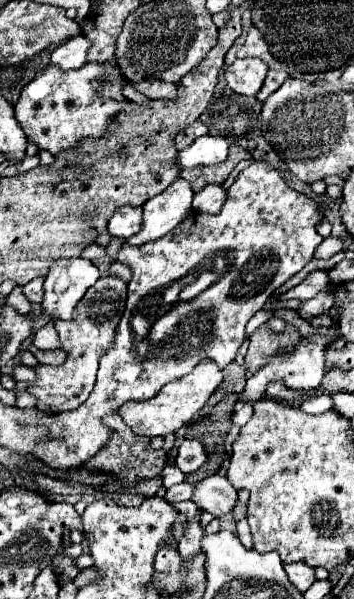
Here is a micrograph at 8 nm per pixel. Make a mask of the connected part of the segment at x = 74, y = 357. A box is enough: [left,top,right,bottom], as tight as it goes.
[27,276,127,414]

